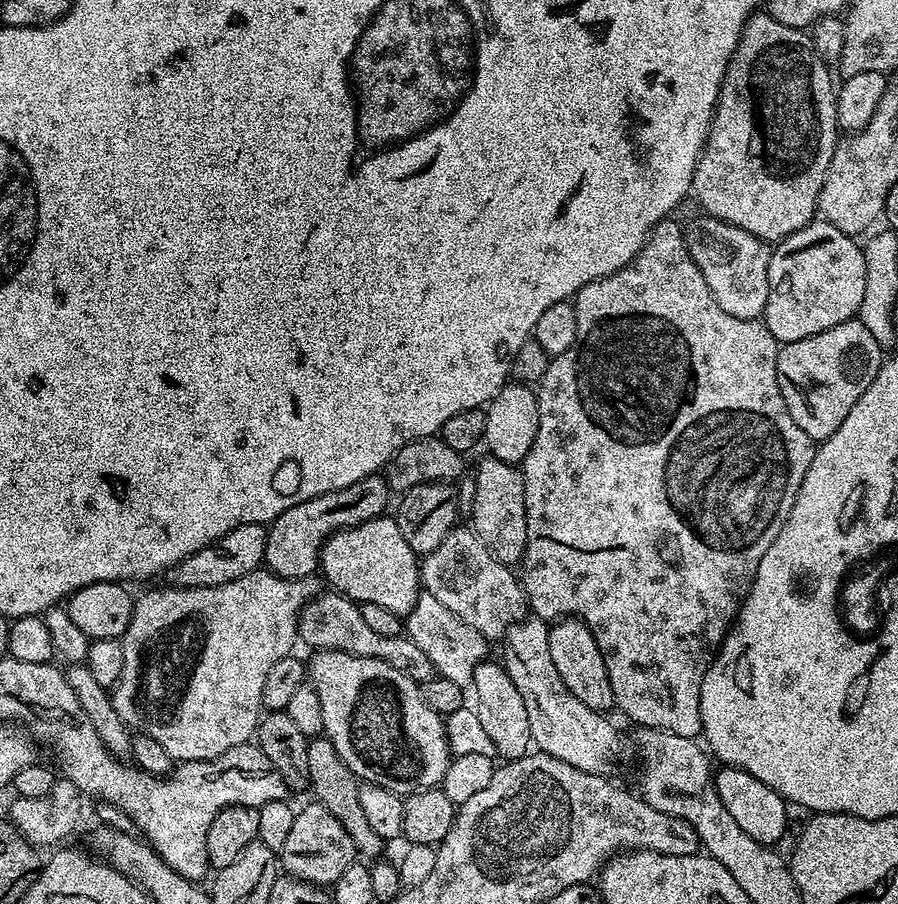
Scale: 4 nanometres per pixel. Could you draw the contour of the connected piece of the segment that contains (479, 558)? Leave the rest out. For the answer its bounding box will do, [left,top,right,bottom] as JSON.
[420,526,526,642]

